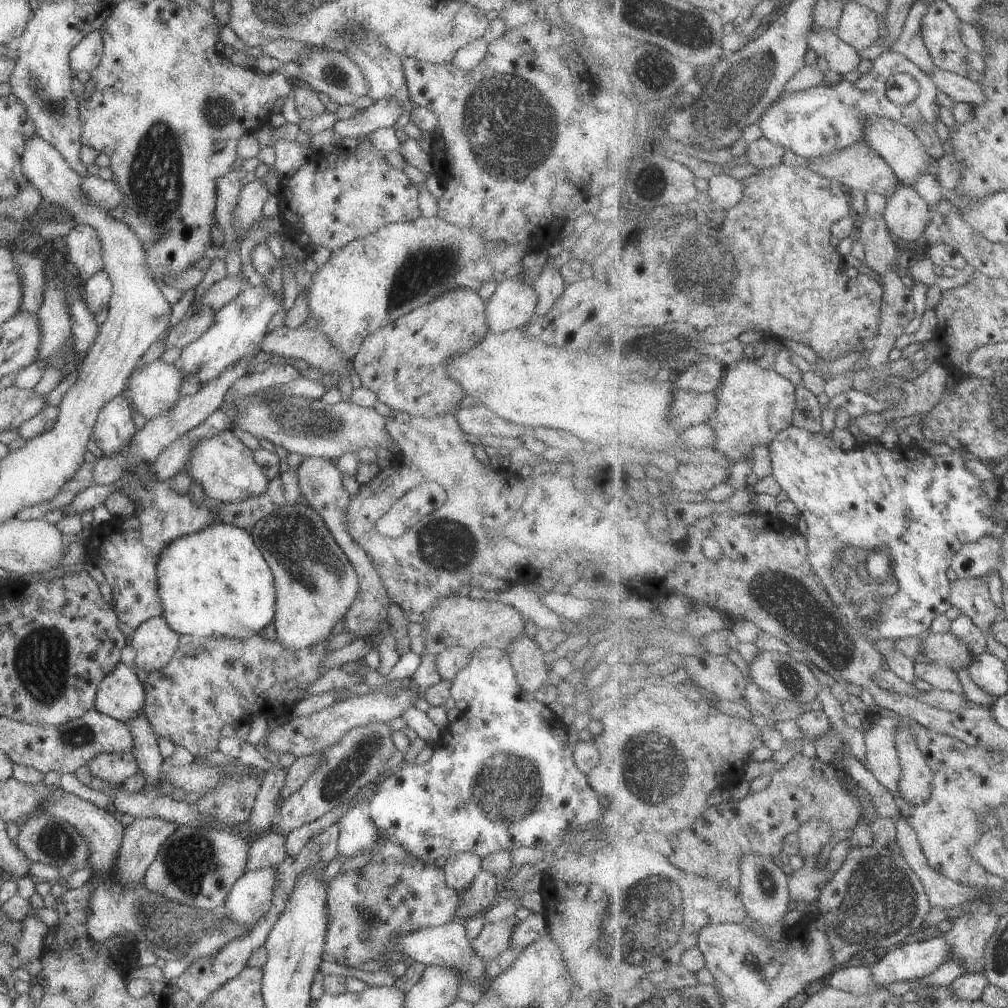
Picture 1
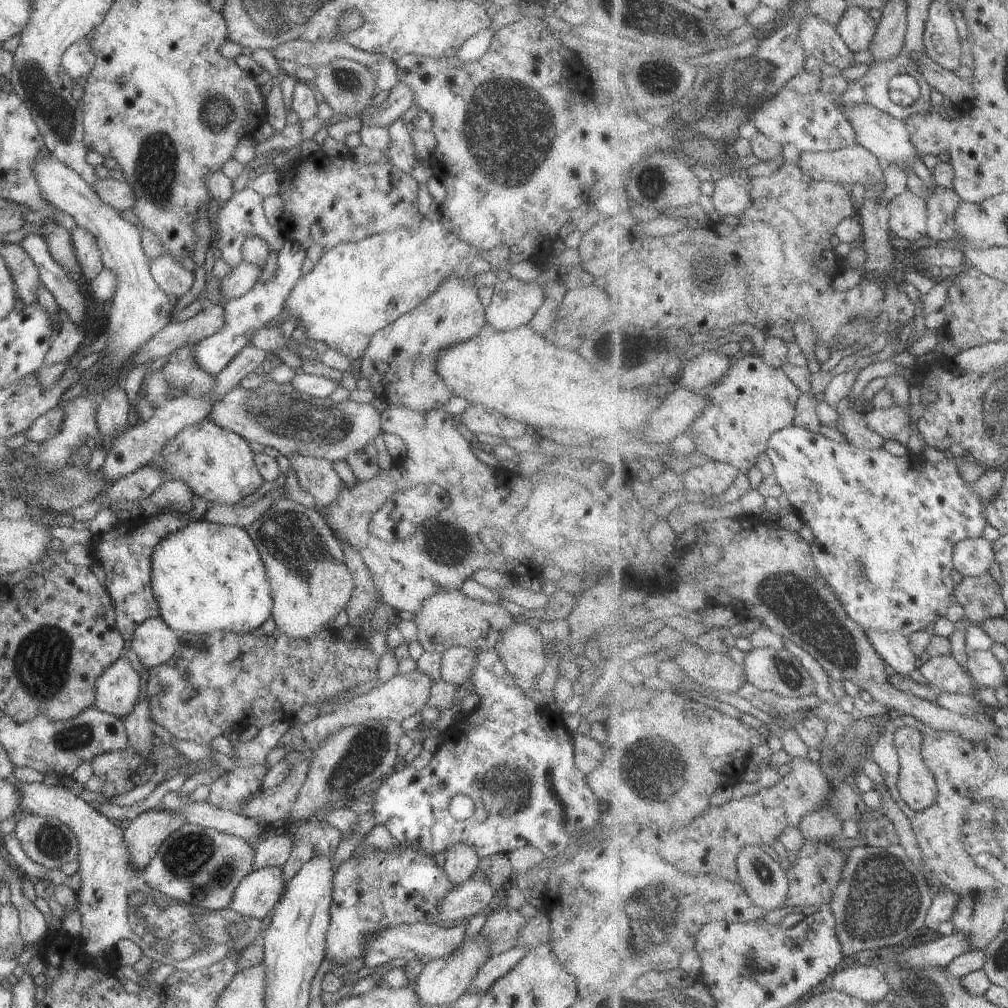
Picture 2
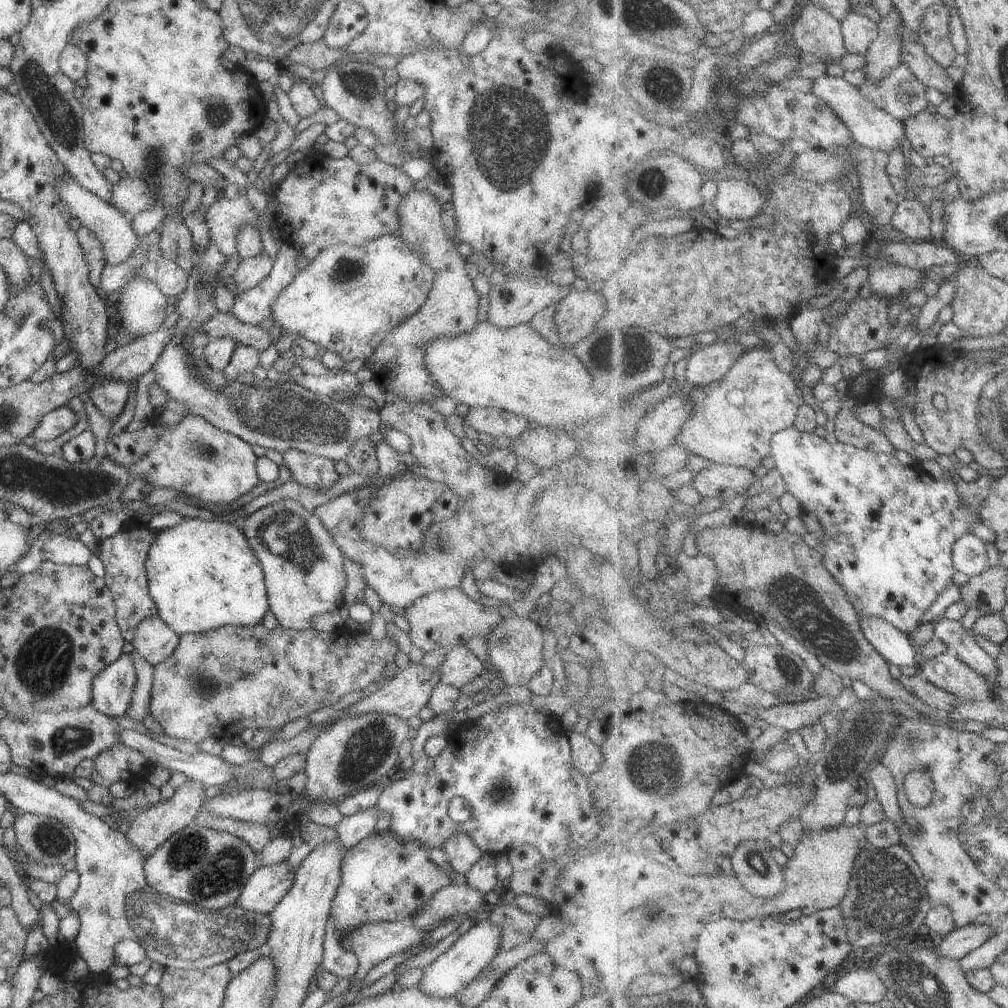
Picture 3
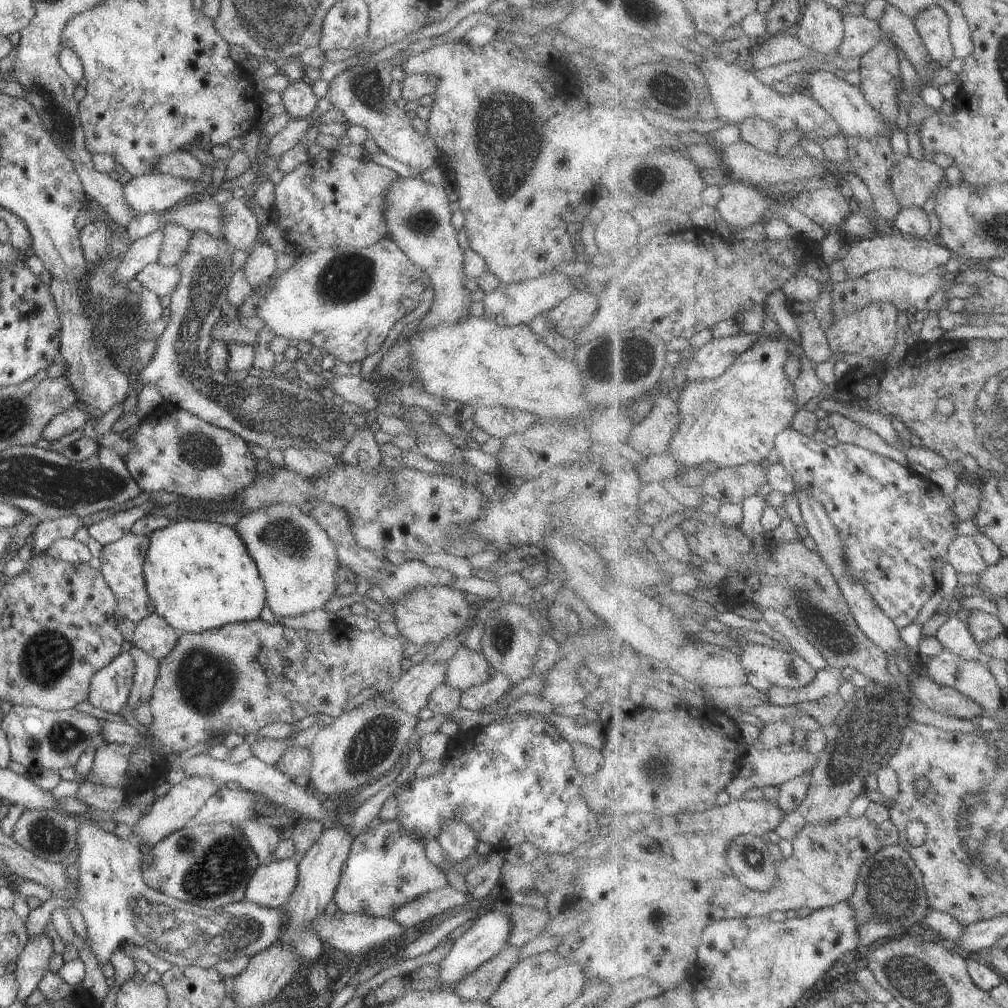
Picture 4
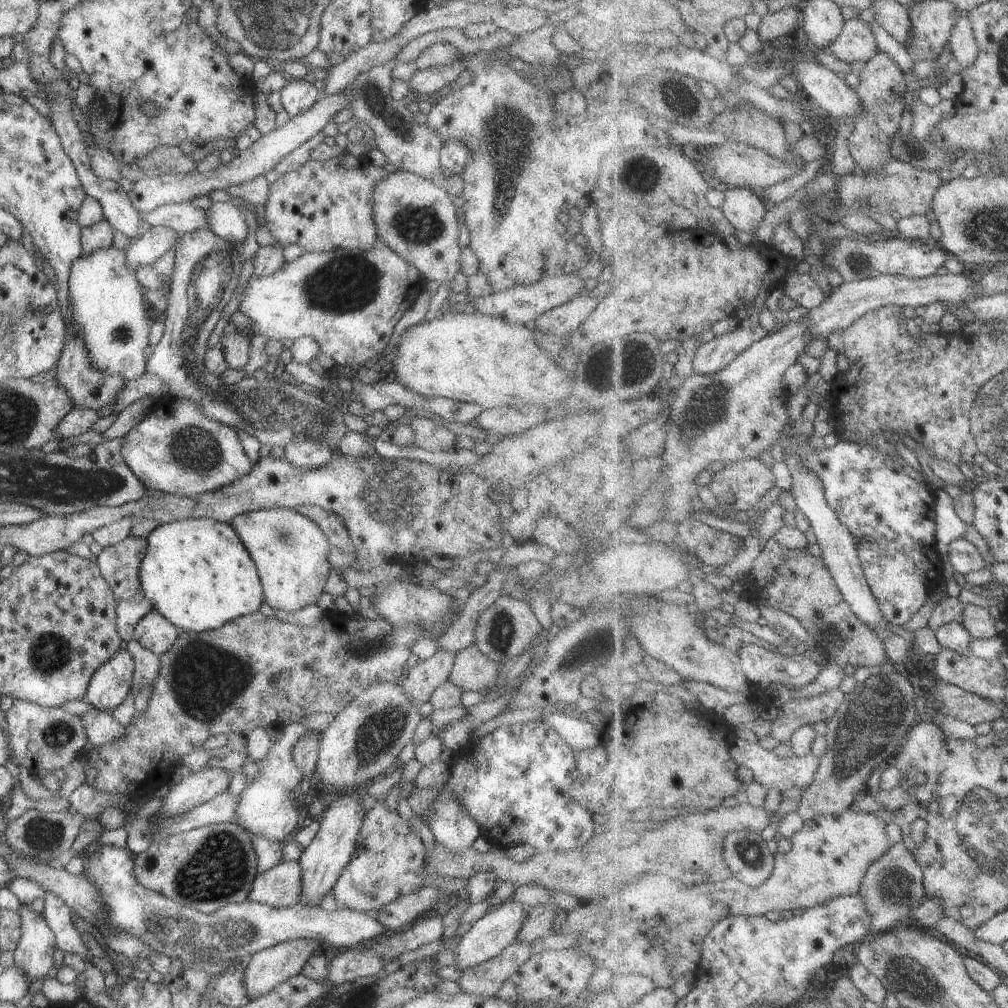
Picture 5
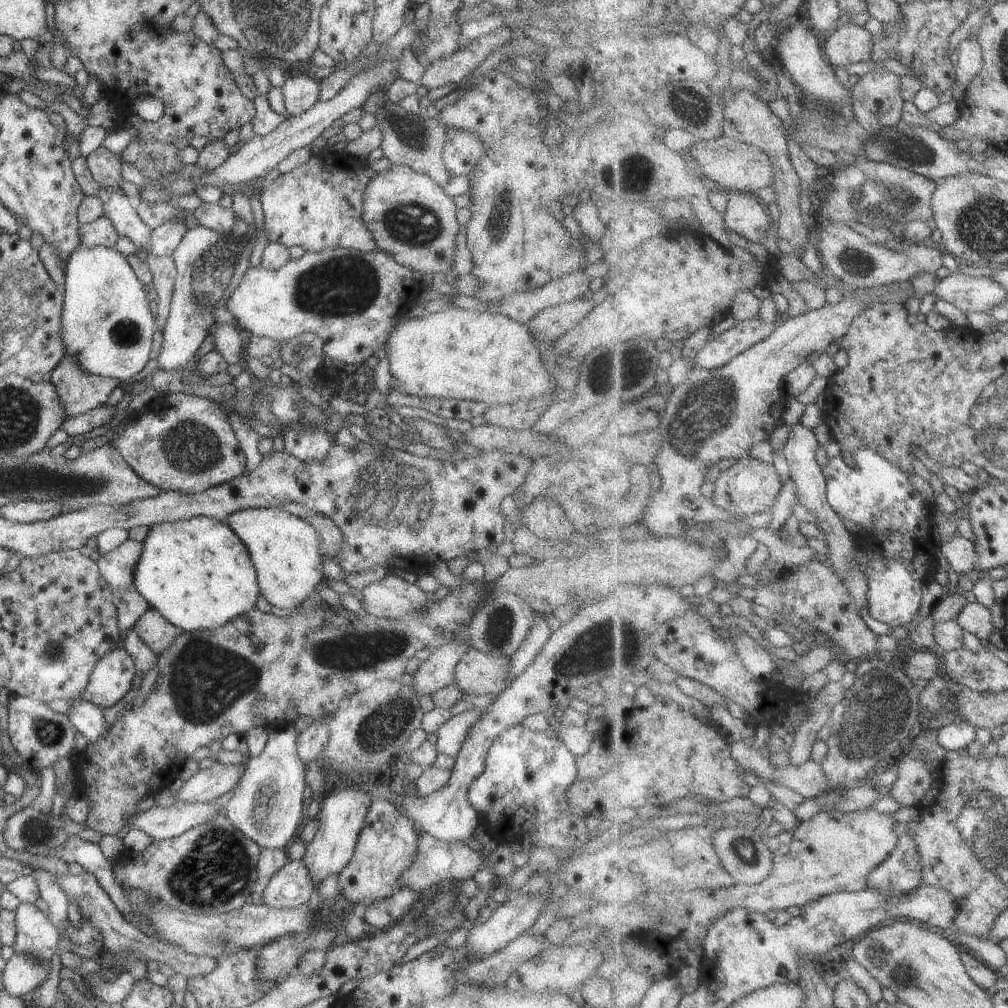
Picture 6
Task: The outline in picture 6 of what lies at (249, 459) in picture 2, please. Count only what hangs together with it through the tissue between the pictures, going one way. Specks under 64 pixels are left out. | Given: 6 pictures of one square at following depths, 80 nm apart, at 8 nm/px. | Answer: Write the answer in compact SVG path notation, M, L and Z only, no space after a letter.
M170 393L166 396L159 395L155 400L151 401L147 407L133 415L134 422L129 426L124 426L124 428L118 432L118 437L114 438L114 440L110 443L114 446L114 448L116 448L116 450L118 450L118 452L120 452L122 458L128 462L128 465L133 469L133 472L137 476L140 476L140 479L148 482L148 484L156 486L156 488L161 491L178 491L184 494L200 493L208 488L229 482L230 480L241 476L245 472L247 459L242 451L242 448L240 447L234 430L232 430L232 426L230 426L230 423L228 422L228 415L226 415L226 412L220 409L216 402L210 401L205 396L201 396L200 394L195 394L192 396L183 393Z

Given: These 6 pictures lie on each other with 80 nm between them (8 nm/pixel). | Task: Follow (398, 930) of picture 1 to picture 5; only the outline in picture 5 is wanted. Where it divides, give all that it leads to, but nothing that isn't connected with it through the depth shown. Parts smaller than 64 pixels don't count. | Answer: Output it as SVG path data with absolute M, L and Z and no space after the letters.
M379 798L368 814L365 815L360 828L356 849L352 860L344 866L338 882L333 886L335 898L341 908L360 912L378 914L378 910L400 896L406 896L424 887L444 889L458 893L466 888L466 880L452 882L448 876L436 876L426 880L422 868L426 862L426 849L422 840L416 835L411 824L384 806Z

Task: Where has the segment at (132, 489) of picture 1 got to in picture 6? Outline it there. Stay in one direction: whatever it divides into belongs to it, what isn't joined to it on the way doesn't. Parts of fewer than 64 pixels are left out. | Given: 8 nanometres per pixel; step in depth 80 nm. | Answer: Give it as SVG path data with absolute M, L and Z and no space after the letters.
M128 538L118 548L114 548L114 551L110 550L110 552L102 553L97 561L101 576L108 582L112 590L114 605L117 607L117 620L121 639L126 638L126 630L133 629L140 616L143 616L144 612L151 608L150 604L138 592L134 581L134 572L142 550L144 550L143 542Z

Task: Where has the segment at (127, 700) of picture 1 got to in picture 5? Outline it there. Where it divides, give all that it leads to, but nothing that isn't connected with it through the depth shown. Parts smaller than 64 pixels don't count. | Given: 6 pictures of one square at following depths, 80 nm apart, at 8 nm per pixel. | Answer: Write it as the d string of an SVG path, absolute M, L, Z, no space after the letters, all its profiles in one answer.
M123 646L92 674L82 701L100 711L114 712L131 692L134 670L134 660Z

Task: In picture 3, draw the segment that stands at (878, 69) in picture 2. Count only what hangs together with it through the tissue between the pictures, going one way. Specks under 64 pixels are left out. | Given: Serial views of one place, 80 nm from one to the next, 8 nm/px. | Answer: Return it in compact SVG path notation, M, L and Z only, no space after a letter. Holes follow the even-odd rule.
M900 64L892 68L892 72L886 74L884 80L880 82L865 82L860 86L860 92L874 102L880 109L886 110L898 120L905 122L912 116L917 116L920 112L932 109L929 102L928 92L930 88L919 80L919 77L912 72L908 64ZM910 83L910 89L915 92L915 97L908 102L904 102L902 94L902 84Z

